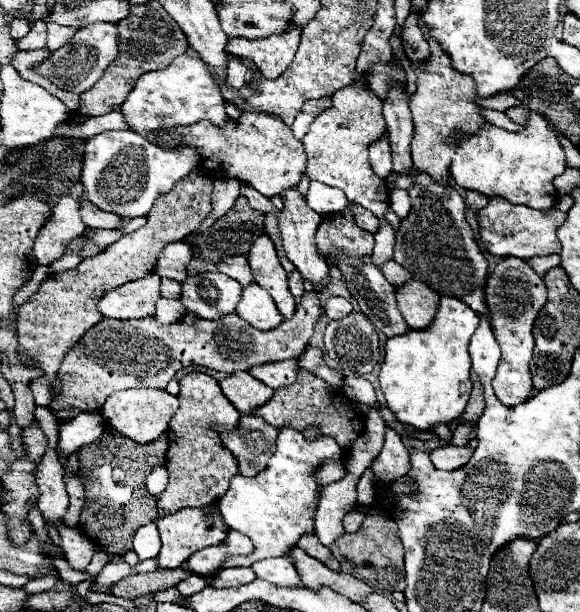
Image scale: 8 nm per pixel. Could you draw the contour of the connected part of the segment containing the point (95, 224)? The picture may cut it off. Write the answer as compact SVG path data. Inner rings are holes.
M89 200L81 202L81 218L83 218L85 226L89 226L89 228L107 228L107 230L119 230L121 222L123 222L121 216L103 212Z

